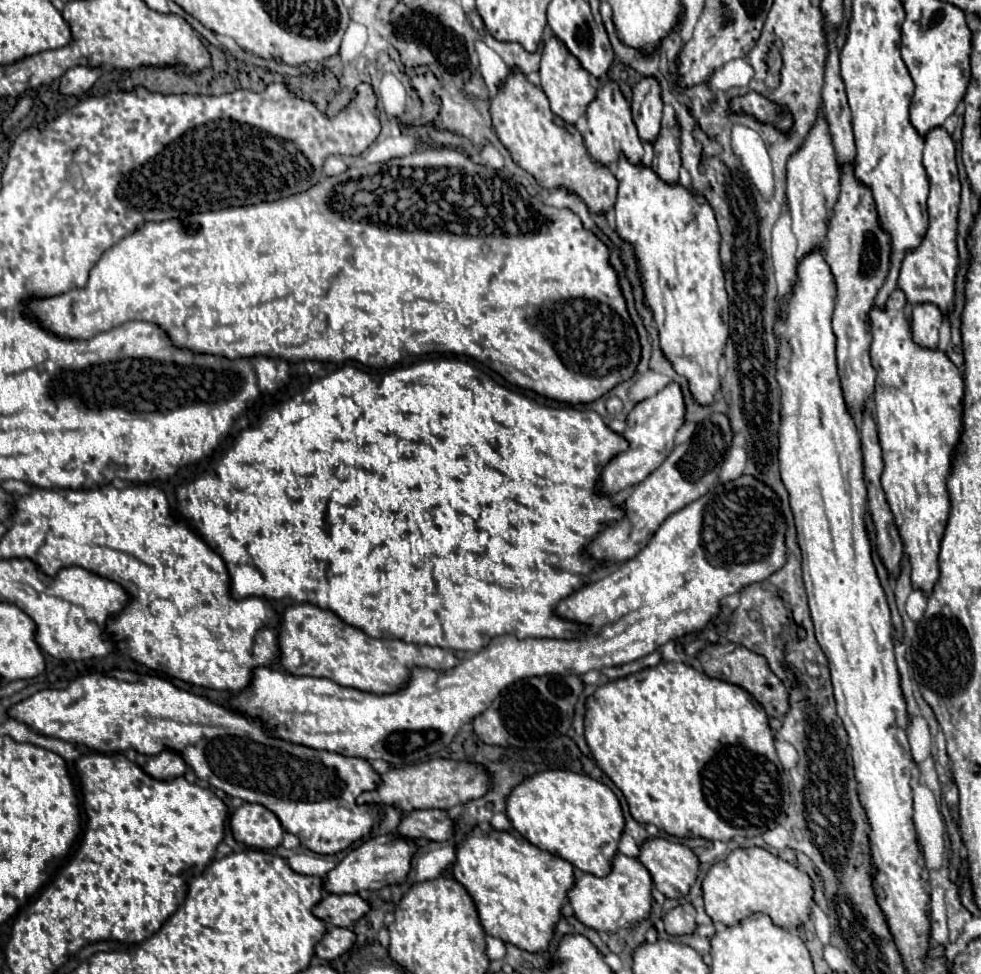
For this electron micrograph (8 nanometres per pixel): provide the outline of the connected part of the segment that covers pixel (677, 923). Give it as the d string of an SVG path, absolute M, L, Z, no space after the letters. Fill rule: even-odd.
M680 904L674 910L666 912L662 920L664 920L666 932L672 936L692 934L696 928L696 910L692 904Z

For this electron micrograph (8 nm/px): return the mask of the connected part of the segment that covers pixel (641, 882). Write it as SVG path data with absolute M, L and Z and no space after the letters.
M616 854L608 876L598 878L592 874L582 874L580 878L576 878L576 884L568 892L568 896L574 914L582 924L594 928L596 932L614 934L620 928L628 928L648 918L652 906L652 876L638 858Z

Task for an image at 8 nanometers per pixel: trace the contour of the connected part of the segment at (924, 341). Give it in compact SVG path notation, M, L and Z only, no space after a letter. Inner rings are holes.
M914 304L912 306L912 336L914 342L924 348L938 346L938 330L942 326L942 312L936 304Z

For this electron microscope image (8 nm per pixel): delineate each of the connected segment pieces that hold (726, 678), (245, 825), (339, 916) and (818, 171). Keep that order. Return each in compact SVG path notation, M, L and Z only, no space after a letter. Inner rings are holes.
M716 644L716 646L702 652L702 668L710 678L740 686L742 690L752 694L754 700L766 710L768 716L782 720L782 716L788 712L786 688L782 688L782 682L778 680L778 676L774 676L774 672L770 672L770 666L766 664L764 656L754 654L738 644L726 644L726 646Z
M242 804L230 818L232 834L238 842L258 850L274 850L280 846L284 828L274 812L262 804Z
M326 894L316 906L314 916L322 918L328 926L342 926L342 928L354 928L354 924L370 910L370 904L360 898L358 894Z
M820 106L818 118L810 128L806 140L800 144L798 152L790 154L786 164L786 180L788 180L788 204L792 212L792 232L798 240L796 258L802 258L812 248L820 248L826 230L828 230L828 216L838 200L840 192L840 166L836 160L836 150L832 144L830 128L824 118L824 108Z

